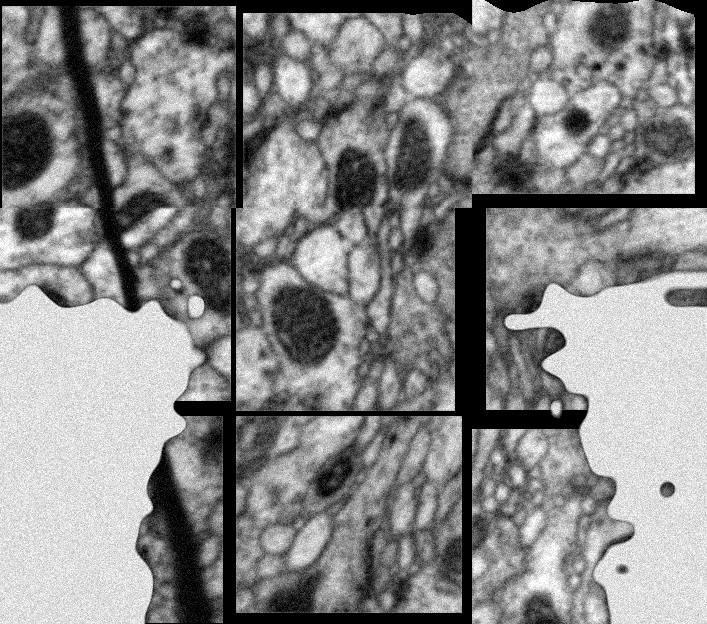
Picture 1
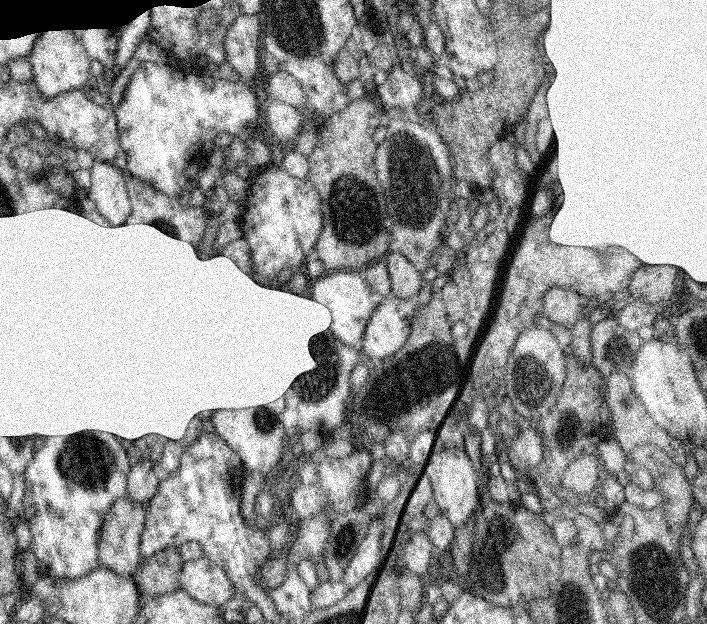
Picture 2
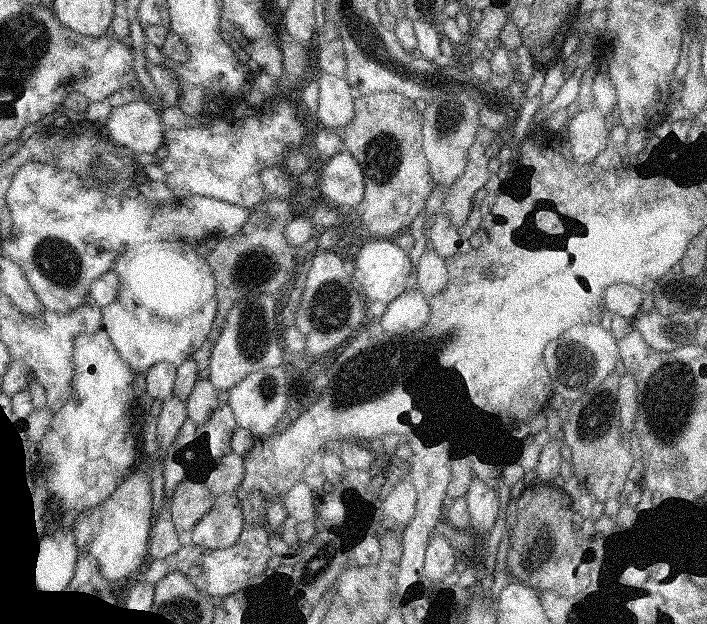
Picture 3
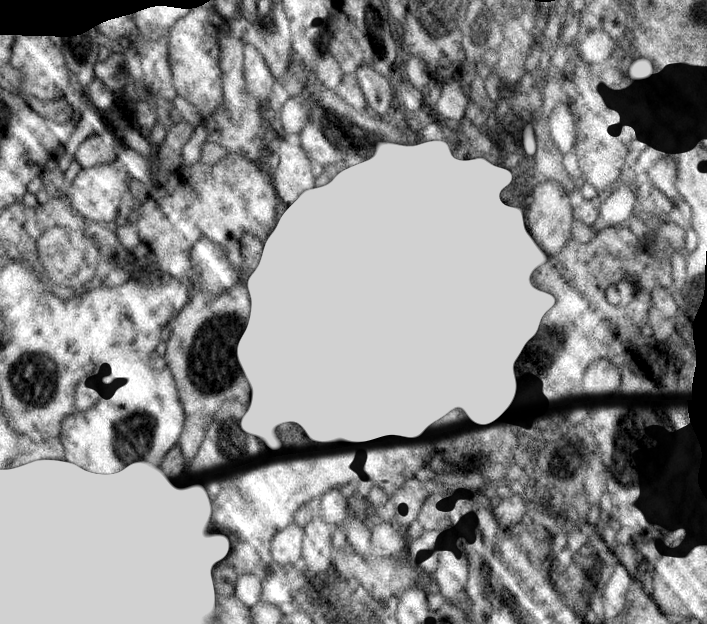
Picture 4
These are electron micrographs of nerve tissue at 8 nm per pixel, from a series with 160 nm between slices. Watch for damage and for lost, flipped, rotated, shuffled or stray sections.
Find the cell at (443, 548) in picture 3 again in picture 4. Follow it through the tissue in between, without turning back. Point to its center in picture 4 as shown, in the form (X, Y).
(411, 608)

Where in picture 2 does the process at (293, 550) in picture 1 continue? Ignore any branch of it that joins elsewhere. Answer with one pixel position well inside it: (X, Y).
(368, 554)

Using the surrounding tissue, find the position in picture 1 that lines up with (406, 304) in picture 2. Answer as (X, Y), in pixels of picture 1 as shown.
(383, 256)

